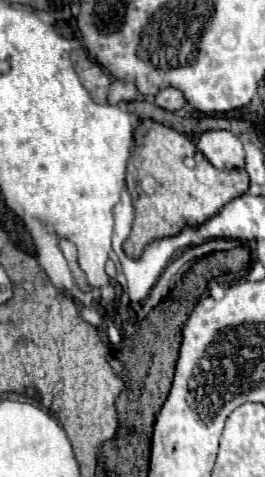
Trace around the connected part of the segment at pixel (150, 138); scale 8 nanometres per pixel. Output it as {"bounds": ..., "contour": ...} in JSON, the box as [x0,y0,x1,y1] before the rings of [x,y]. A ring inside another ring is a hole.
{"bounds":[124,121,248,259],"contour":[[[142,121],[134,133],[134,151],[128,161],[128,189],[132,193],[136,219],[132,233],[124,243],[124,251],[132,259],[140,259],[144,247],[154,239],[178,235],[184,227],[200,227],[206,219],[216,215],[230,199],[248,191],[248,173],[242,169],[216,169],[196,145],[182,133],[156,123]],[[152,177],[156,181],[154,193],[144,193],[140,181]]]}

